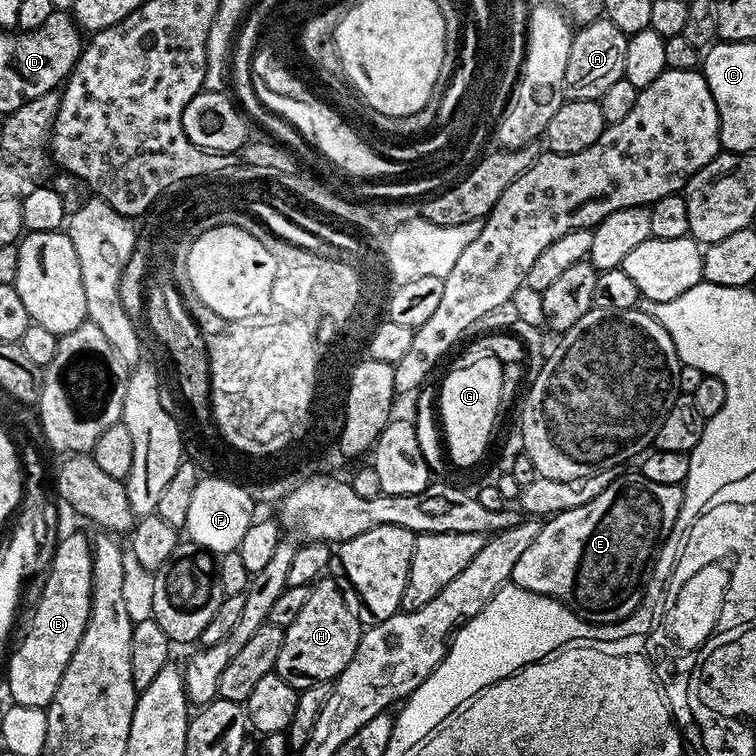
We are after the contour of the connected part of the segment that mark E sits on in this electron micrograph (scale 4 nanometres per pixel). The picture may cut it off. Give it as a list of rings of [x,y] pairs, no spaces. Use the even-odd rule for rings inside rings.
[[[639,474],[633,476],[617,475],[614,482],[610,482],[610,486],[606,486],[606,490],[602,490],[602,494],[598,494],[598,498],[590,498],[590,502],[586,502],[586,506],[577,506],[575,510],[566,510],[559,512],[558,515],[545,519],[540,525],[540,533],[538,538],[534,538],[534,542],[530,542],[529,548],[522,553],[522,558],[518,558],[512,571],[511,583],[530,590],[534,594],[542,594],[543,596],[553,596],[558,601],[563,602],[567,608],[572,609],[581,620],[587,620],[594,624],[611,624],[619,620],[627,619],[627,616],[641,607],[642,598],[646,596],[643,589],[635,590],[640,578],[647,578],[652,575],[652,567],[656,564],[656,553],[659,552],[661,546],[666,542],[666,538],[670,534],[670,530],[674,530],[674,522],[678,518],[678,514],[682,510],[682,502],[684,501],[684,490],[679,484],[674,486],[662,486],[659,482],[650,482],[650,478]]]

